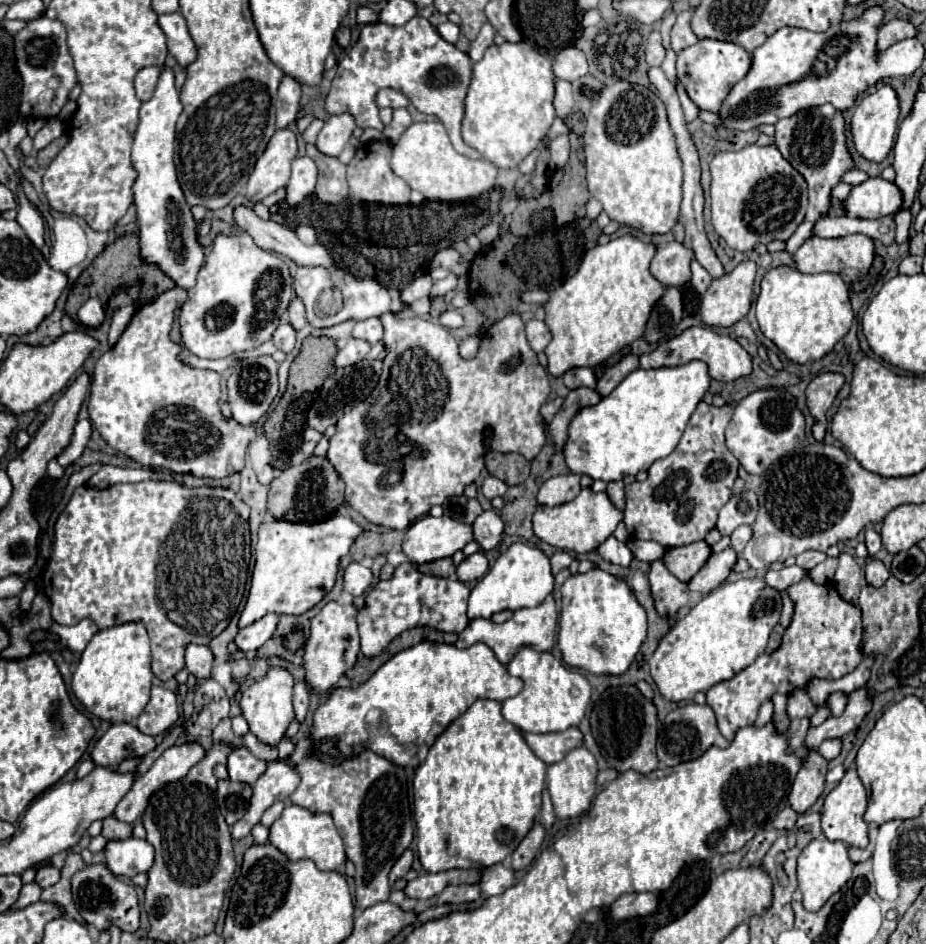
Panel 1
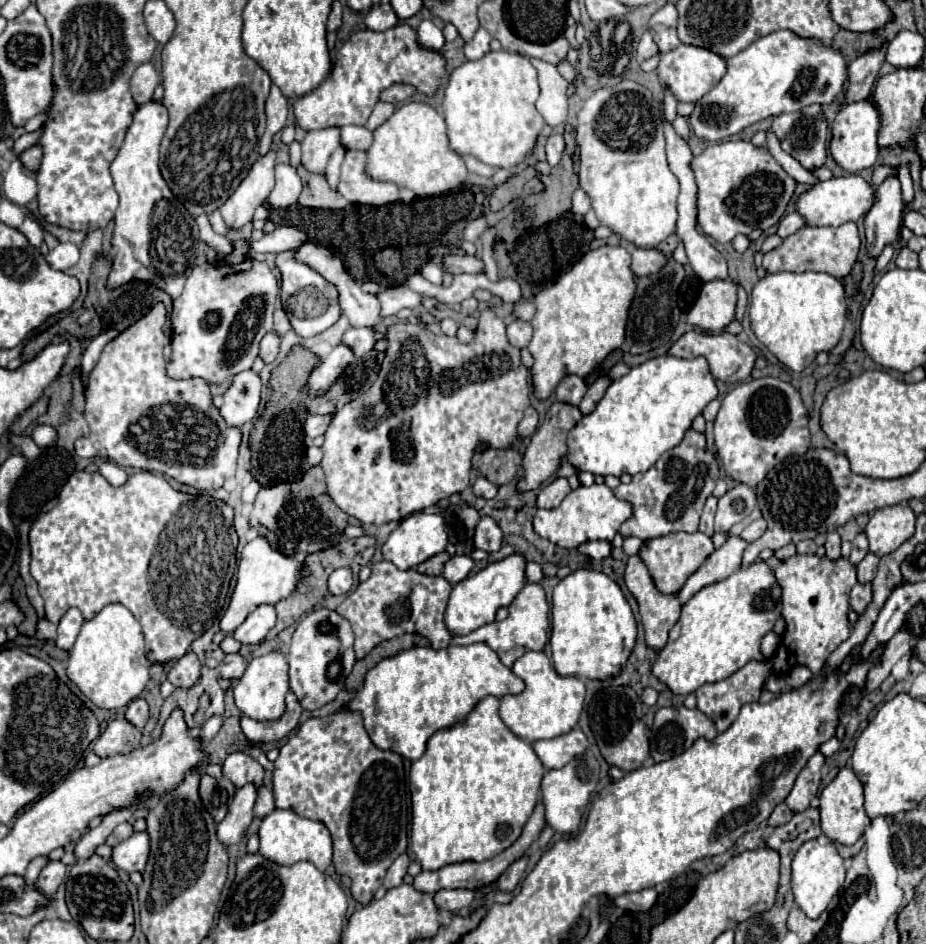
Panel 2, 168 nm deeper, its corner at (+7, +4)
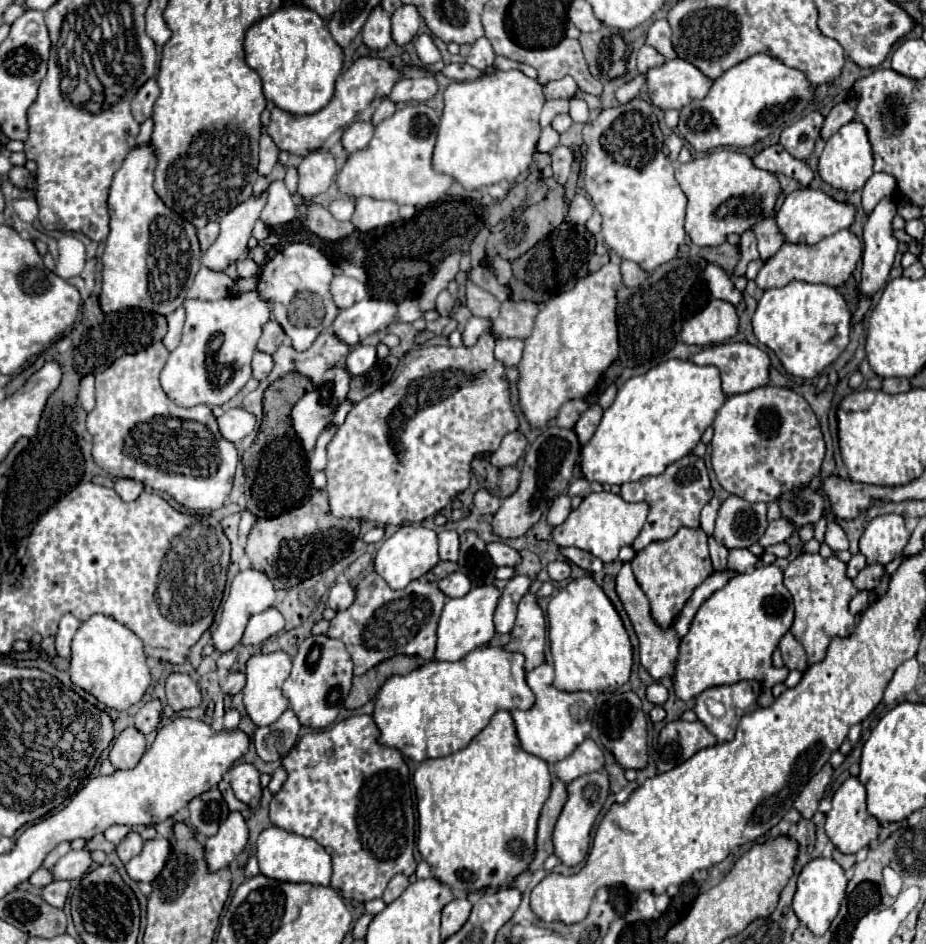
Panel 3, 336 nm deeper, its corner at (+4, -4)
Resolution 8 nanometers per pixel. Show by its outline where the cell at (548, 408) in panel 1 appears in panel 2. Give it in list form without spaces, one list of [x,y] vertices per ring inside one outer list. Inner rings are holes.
[[[528,408],[528,410],[524,412],[524,418],[522,418],[520,424],[518,424],[518,438],[520,438],[520,440],[528,440],[528,438],[534,434],[536,426],[538,426],[538,414],[536,414],[534,408]]]

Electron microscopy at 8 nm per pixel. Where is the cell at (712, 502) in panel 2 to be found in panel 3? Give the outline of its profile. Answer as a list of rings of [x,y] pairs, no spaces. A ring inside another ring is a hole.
[[[709,536],[709,552],[711,552],[713,568],[715,570],[723,570],[727,566],[727,554],[729,554],[729,550],[723,544],[717,544],[717,540],[713,536]]]

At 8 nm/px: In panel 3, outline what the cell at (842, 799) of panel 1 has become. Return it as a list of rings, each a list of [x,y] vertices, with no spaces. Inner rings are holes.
[[[847,778],[839,790],[835,792],[833,800],[831,800],[831,812],[827,814],[827,822],[825,822],[825,832],[829,836],[829,840],[833,842],[833,846],[837,850],[841,850],[843,854],[855,854],[861,848],[873,844],[877,840],[879,834],[879,822],[867,812],[867,800],[865,800],[865,786],[857,780],[857,778]]]

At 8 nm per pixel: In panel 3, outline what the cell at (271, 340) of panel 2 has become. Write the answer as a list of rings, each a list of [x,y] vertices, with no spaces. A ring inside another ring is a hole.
[[[255,352],[251,366],[253,366],[253,376],[257,380],[265,380],[273,370],[273,356],[267,352]]]

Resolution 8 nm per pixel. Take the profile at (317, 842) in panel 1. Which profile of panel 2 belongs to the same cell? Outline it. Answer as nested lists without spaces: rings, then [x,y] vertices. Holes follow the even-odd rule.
[[[276,808],[262,820],[258,836],[260,836],[260,854],[270,862],[290,866],[300,860],[306,860],[312,862],[320,872],[326,872],[326,868],[332,864],[332,838],[322,822],[300,818],[290,810]]]

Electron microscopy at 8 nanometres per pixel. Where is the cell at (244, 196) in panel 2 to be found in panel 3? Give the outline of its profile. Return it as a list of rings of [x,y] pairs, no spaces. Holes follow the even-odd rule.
[[[267,190],[259,196],[251,196],[231,212],[227,212],[221,222],[221,234],[217,242],[203,254],[203,266],[211,270],[225,270],[229,264],[234,264],[248,256],[247,240],[253,232],[255,222],[261,216],[261,210],[267,200]]]

